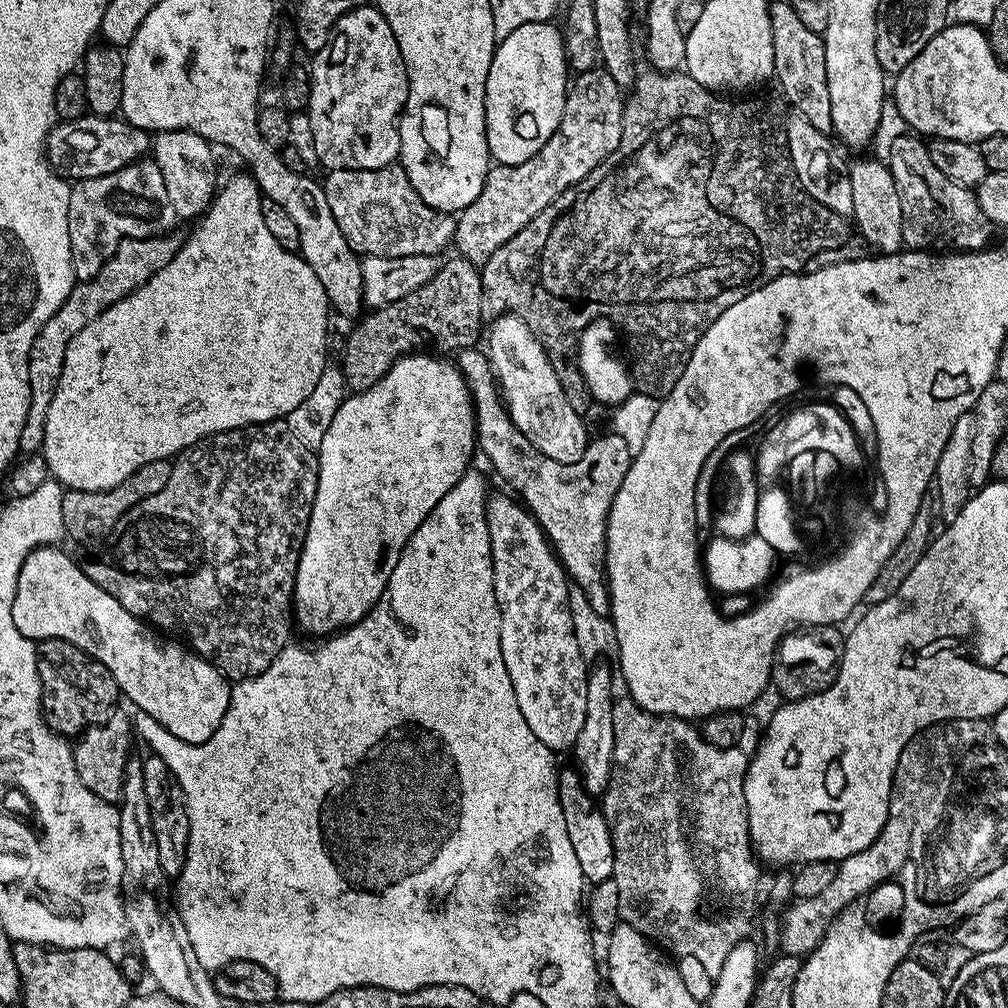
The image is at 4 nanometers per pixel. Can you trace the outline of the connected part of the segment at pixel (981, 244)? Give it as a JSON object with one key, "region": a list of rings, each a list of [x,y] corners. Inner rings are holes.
{"region":[[[905,134],[895,138],[886,163],[892,172],[894,186],[898,186],[898,198],[902,204],[902,238],[905,249],[951,250],[959,254],[979,252],[981,248],[989,247],[991,240],[988,239],[994,233],[994,225],[986,218],[986,214],[982,214],[982,206],[978,206],[975,191],[949,178],[930,158],[927,143],[919,135]]]}

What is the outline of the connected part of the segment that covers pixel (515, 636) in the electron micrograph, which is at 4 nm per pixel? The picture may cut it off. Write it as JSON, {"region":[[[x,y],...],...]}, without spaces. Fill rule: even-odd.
{"region":[[[489,495],[486,506],[486,526],[490,530],[490,554],[494,570],[494,594],[498,598],[500,611],[502,658],[514,686],[516,708],[522,710],[524,724],[530,726],[534,740],[556,753],[563,748],[571,749],[578,734],[582,732],[582,722],[586,722],[586,682],[590,668],[579,652],[571,622],[568,573],[564,571],[548,535],[531,512],[519,499],[508,496]]]}

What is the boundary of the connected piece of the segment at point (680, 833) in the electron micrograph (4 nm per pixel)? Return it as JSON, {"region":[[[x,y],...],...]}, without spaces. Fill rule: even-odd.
{"region":[[[630,698],[617,699],[613,703],[612,713],[614,714],[614,754],[612,755],[612,769],[608,775],[608,787],[602,793],[602,799],[604,799],[602,811],[612,832],[614,866],[611,879],[618,886],[620,919],[634,926],[634,929],[655,942],[661,949],[667,950],[673,957],[698,958],[706,974],[715,978],[722,970],[722,962],[726,962],[726,954],[730,954],[730,950],[734,950],[734,946],[745,939],[747,932],[744,931],[747,930],[748,923],[755,918],[756,903],[760,900],[761,865],[754,855],[752,839],[748,833],[748,811],[744,789],[749,753],[740,746],[719,748],[718,745],[711,744],[709,748],[704,748],[702,746],[704,737],[695,723],[679,720],[676,716],[659,716],[653,712],[647,712]]]}

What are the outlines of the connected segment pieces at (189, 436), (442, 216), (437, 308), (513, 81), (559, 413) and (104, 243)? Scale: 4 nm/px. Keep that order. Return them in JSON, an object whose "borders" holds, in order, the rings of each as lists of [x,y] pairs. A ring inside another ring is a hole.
{"borders":[[[[250,174],[232,176],[219,185],[213,195],[208,211],[203,213],[200,225],[192,232],[189,240],[185,239],[180,248],[138,290],[134,290],[125,300],[114,302],[98,318],[94,318],[66,346],[66,358],[62,362],[62,374],[58,378],[58,386],[54,398],[50,402],[50,410],[46,414],[46,430],[42,455],[48,463],[48,471],[65,489],[82,490],[83,492],[101,492],[118,486],[118,482],[126,482],[130,474],[134,474],[146,462],[175,458],[185,452],[189,446],[204,440],[207,436],[217,436],[220,432],[245,428],[251,424],[269,424],[271,420],[287,418],[294,406],[302,406],[306,398],[310,398],[310,390],[318,386],[318,378],[322,378],[324,365],[329,363],[328,356],[328,312],[330,305],[322,290],[322,282],[318,282],[318,274],[310,270],[303,256],[296,252],[287,252],[278,246],[274,234],[266,230],[266,222],[262,222],[262,193],[256,180]]],[[[399,163],[387,164],[381,168],[333,168],[327,175],[328,177],[323,177],[322,183],[326,194],[326,202],[330,202],[330,214],[334,214],[334,222],[338,222],[338,230],[342,230],[348,245],[358,254],[364,256],[389,256],[390,258],[402,258],[406,254],[426,254],[427,256],[439,257],[441,255],[440,251],[447,244],[449,247],[453,243],[456,235],[457,217],[447,212],[439,212],[437,208],[431,208],[429,204],[422,202],[422,198],[414,190],[414,186],[410,186],[410,178],[406,178],[406,170],[401,168]]],[[[455,259],[445,264],[443,261],[434,278],[430,278],[426,286],[418,286],[414,294],[406,294],[406,298],[369,311],[369,316],[361,315],[355,321],[356,329],[344,344],[345,356],[342,359],[344,382],[353,393],[364,392],[377,384],[401,356],[423,349],[420,348],[423,344],[432,344],[436,340],[435,351],[440,354],[456,354],[477,347],[476,339],[479,336],[481,339],[486,324],[482,314],[480,268],[469,260]]],[[[547,20],[526,22],[496,45],[490,74],[486,74],[484,99],[488,155],[496,164],[521,164],[526,158],[534,158],[562,122],[570,67],[564,32],[554,25]]],[[[505,314],[491,321],[486,340],[487,336],[486,355],[492,363],[512,421],[539,452],[546,454],[546,458],[554,458],[554,462],[563,464],[578,462],[590,443],[585,417],[570,406],[562,382],[558,382],[558,374],[554,374],[554,366],[550,366],[548,355],[542,350],[538,338],[534,338],[530,326],[526,326],[522,318]]],[[[141,158],[114,174],[79,181],[70,194],[68,211],[73,277],[80,282],[91,280],[100,273],[102,266],[114,255],[123,240],[146,240],[149,236],[159,236],[171,229],[168,227],[176,219],[176,212],[170,206],[170,198],[166,198],[166,182],[162,182],[162,170],[158,170],[155,159]]]]}

